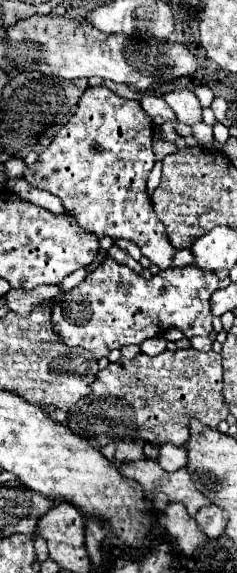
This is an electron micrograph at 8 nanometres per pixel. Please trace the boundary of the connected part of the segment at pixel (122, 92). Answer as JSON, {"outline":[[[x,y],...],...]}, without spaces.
{"outline":[[[104,80],[103,84],[118,94],[120,97],[140,103],[137,93],[133,90],[130,90],[125,84],[115,83],[111,80]]]}

